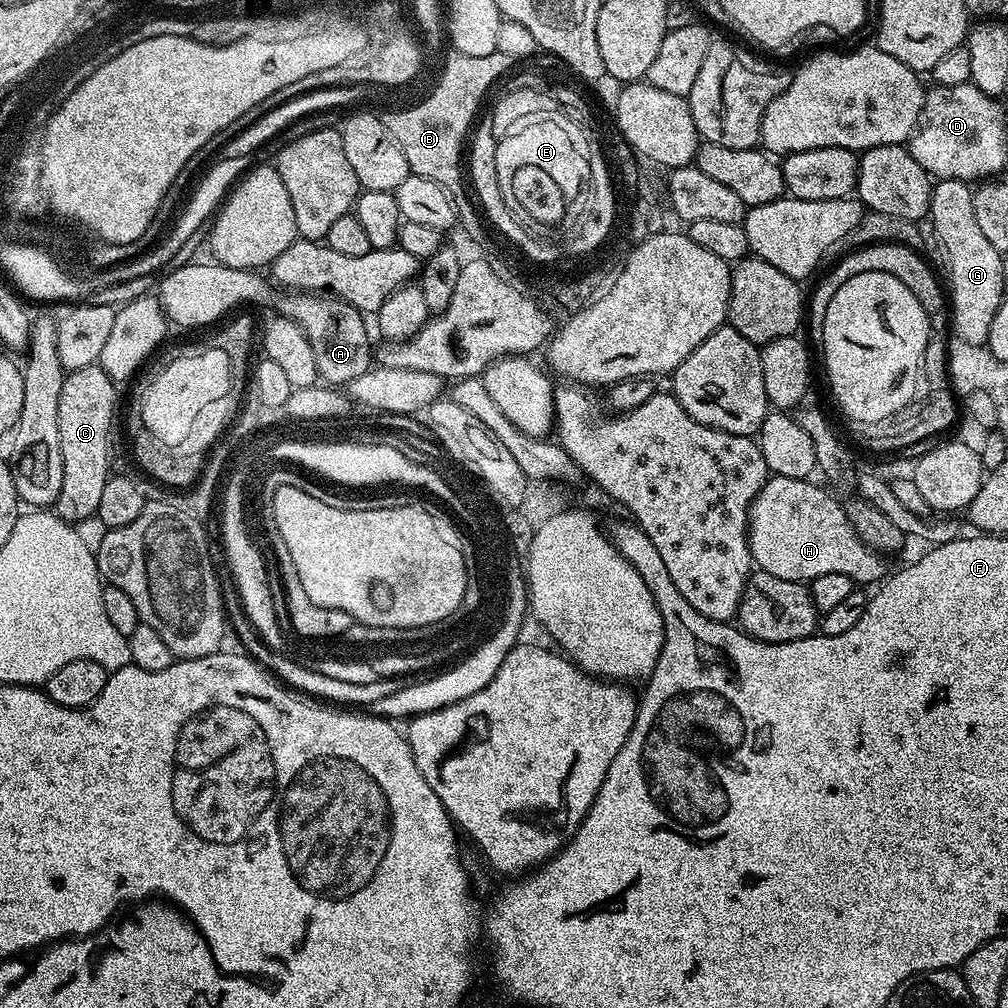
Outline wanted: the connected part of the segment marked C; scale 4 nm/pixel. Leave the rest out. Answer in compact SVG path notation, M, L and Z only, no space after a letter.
M99 363L82 369L69 371L64 377L62 395L58 397L58 438L62 446L62 490L58 494L54 511L62 520L77 522L97 515L102 492L109 480L112 468L112 431L116 428L116 388L117 381L111 380Z

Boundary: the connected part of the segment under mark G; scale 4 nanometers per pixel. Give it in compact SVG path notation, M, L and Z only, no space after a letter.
M937 179L932 189L930 223L942 242L944 260L948 264L952 332L956 338L965 339L969 344L984 346L988 342L991 323L1006 295L1006 273L1003 270L1004 256L990 244L978 226L973 193L965 181Z

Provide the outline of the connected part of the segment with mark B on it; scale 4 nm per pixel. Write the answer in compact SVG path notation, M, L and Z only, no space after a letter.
M489 50L483 56L469 54L464 60L452 60L452 64L448 64L448 76L444 76L444 84L440 84L440 92L436 92L436 96L432 96L424 108L404 112L404 116L392 116L392 120L388 120L386 130L390 130L398 146L402 146L402 154L406 154L411 175L438 182L453 198L463 194L464 188L460 185L462 153L473 127L472 119L488 87L513 64L509 56L495 50Z

